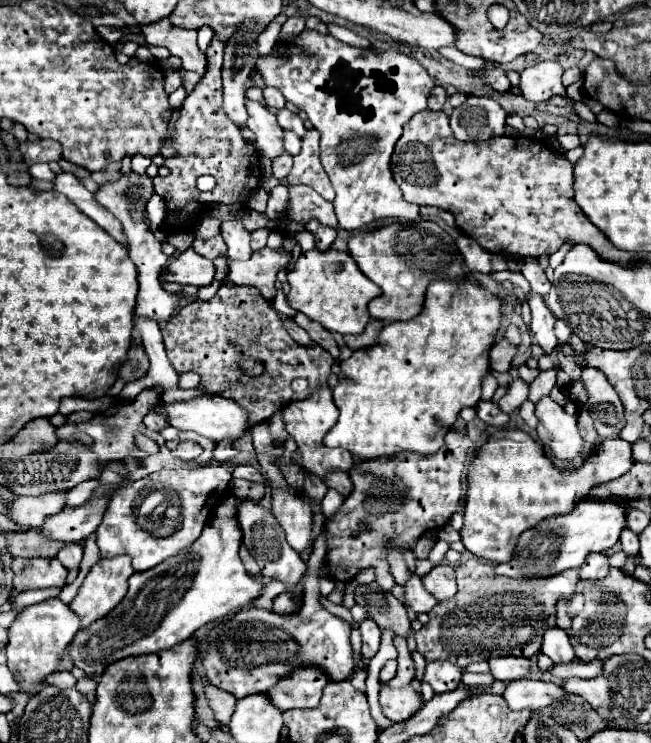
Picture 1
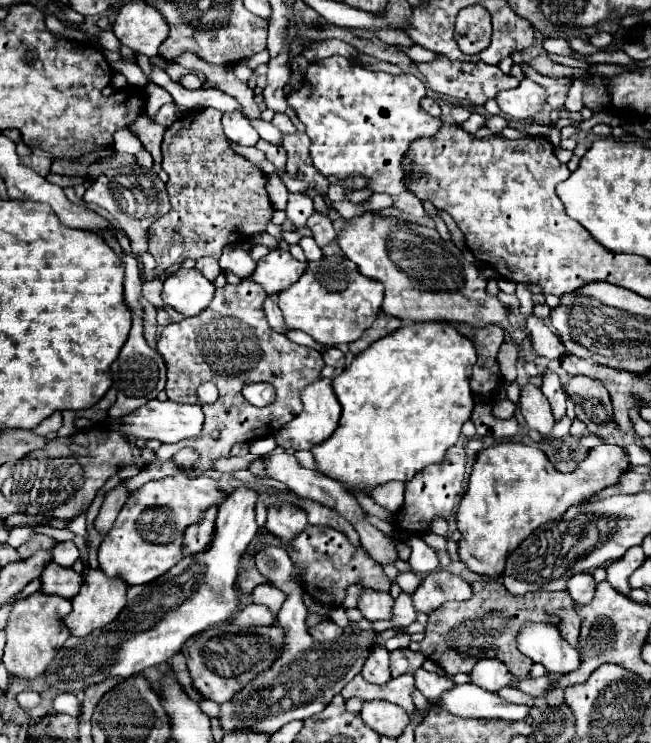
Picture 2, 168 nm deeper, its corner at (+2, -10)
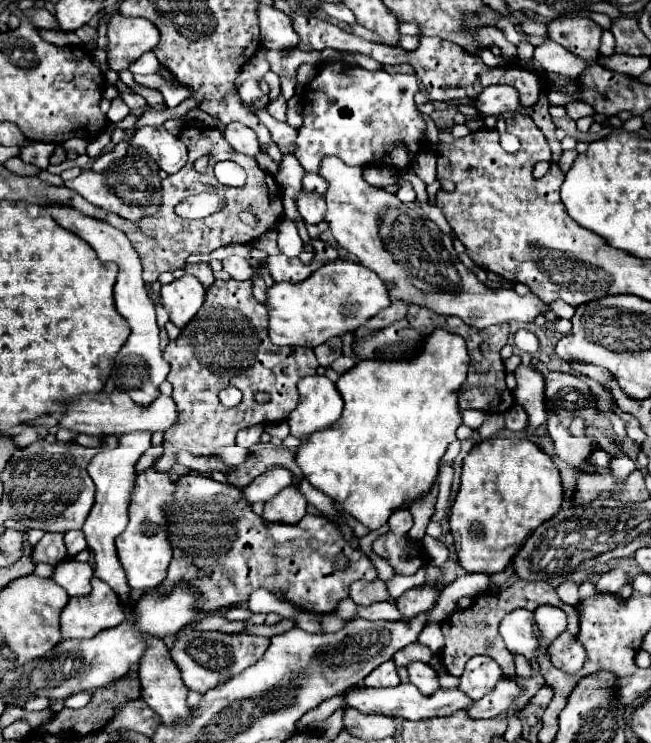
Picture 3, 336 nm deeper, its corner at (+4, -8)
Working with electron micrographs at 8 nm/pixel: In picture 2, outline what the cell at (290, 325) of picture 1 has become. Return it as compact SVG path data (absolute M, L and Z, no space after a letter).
M268 296L266 302L264 302L264 312L266 312L266 318L268 318L268 324L272 326L274 332L278 334L286 334L286 324L284 324L284 316L282 316L282 310L278 308L276 304L276 296Z

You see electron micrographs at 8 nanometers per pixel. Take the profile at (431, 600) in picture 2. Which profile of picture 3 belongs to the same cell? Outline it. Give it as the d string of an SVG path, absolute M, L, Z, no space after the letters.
M424 584L422 588L412 588L404 592L400 598L396 598L396 608L404 618L412 618L432 610L436 604L436 598L438 598L438 590Z

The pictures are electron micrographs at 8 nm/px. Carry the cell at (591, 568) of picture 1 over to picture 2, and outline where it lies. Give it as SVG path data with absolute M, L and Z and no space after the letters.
M590 572L574 574L568 582L568 592L576 604L588 604L594 598L594 590L596 590L596 582Z

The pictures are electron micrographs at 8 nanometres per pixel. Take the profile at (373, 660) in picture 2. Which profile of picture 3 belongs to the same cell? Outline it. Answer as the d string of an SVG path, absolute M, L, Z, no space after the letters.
M384 662L380 664L380 668L376 668L376 672L370 672L368 678L364 678L364 684L368 686L376 686L376 688L382 688L382 686L396 686L400 684L400 678L396 674L396 666L394 662Z

